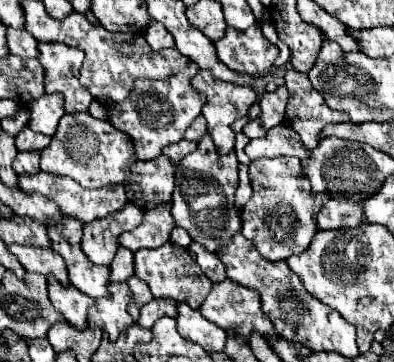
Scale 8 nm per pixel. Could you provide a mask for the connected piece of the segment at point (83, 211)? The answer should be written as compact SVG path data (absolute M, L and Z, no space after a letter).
M40 171L36 175L20 175L18 185L26 193L42 193L44 197L50 197L50 201L56 201L56 205L60 205L60 211L64 215L80 217L80 221L84 221L84 223L106 217L108 213L114 213L128 203L124 185L112 185L112 187L104 187L104 189L84 189L84 187L76 185L76 181L72 181L70 177L56 177L52 173L44 173L44 171Z

